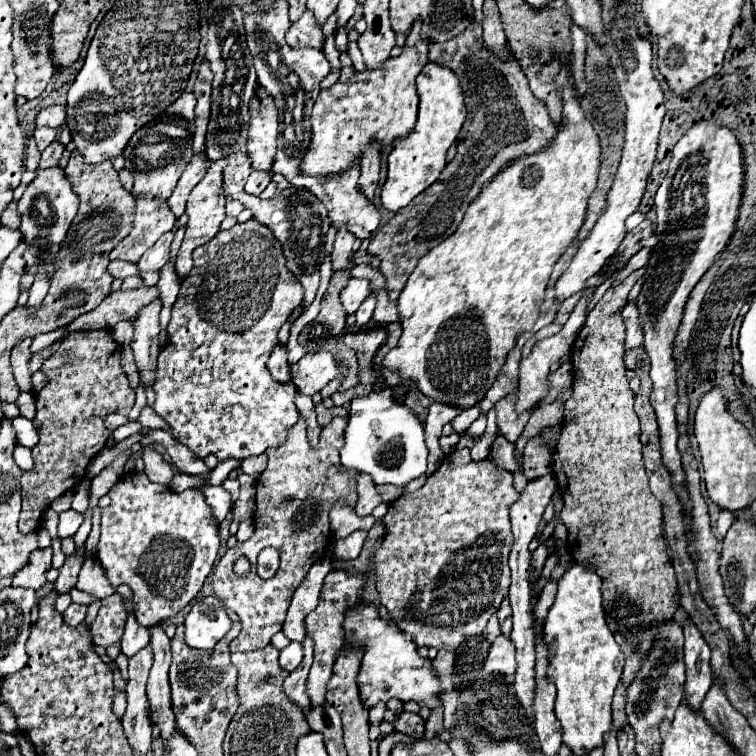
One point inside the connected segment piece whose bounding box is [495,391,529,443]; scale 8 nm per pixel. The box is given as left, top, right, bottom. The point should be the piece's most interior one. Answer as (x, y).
(510, 424)

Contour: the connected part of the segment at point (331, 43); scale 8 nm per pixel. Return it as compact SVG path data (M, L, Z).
M329 36L324 44L323 53L330 63L331 71L339 72L341 70L340 52L335 47L335 36Z

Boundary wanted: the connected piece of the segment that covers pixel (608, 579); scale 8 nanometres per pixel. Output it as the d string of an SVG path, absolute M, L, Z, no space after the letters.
M641 269L633 271L619 285L609 287L605 295L597 301L597 305L589 311L583 329L579 331L573 351L573 399L565 401L565 421L563 433L553 453L553 475L557 487L563 497L561 521L569 529L569 553L573 561L585 561L595 565L595 573L603 579L603 607L607 613L607 625L615 635L621 651L625 653L625 669L623 683L617 687L613 697L613 725L623 729L627 725L627 717L623 711L625 691L631 683L633 675L641 665L641 657L651 649L651 643L657 635L657 621L665 621L675 613L675 593L677 581L673 565L667 557L667 543L661 533L661 503L651 493L649 481L645 475L643 459L641 459L641 441L639 441L639 419L633 411L633 391L629 389L629 379L625 375L623 361L623 339L625 325L621 319L621 311L627 305L627 295L641 277Z

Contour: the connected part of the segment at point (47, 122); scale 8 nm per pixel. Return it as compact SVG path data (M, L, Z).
M51 105L51 107L45 107L37 113L37 119L35 119L37 127L61 127L65 123L65 109L63 105Z

